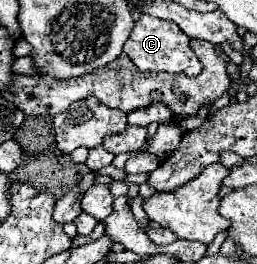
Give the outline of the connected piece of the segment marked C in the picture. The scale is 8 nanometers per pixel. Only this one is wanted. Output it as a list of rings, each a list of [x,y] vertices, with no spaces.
[[[150,16],[140,18],[124,44],[124,54],[142,72],[182,72],[186,76],[198,76],[202,72],[202,62],[190,48],[190,38],[186,38],[186,34],[182,34],[182,30],[178,30],[178,26],[168,20],[158,20]]]

